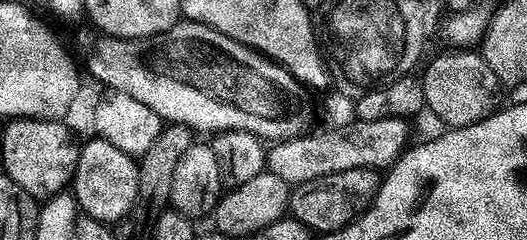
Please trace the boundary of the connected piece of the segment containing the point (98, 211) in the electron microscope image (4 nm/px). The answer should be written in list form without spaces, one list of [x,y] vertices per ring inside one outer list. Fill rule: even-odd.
[[[95,135],[82,142],[73,176],[73,192],[86,216],[114,223],[136,208],[139,167],[136,158]]]

